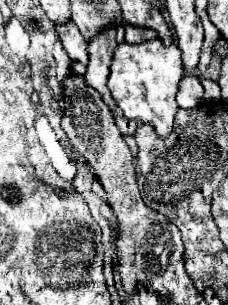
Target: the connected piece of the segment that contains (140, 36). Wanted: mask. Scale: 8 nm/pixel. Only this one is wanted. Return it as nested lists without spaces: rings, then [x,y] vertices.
[[[124,24],[124,30],[126,30],[126,42],[128,44],[140,44],[140,42],[148,42],[148,40],[156,38],[156,32],[148,30],[148,28],[136,28],[130,24]]]

